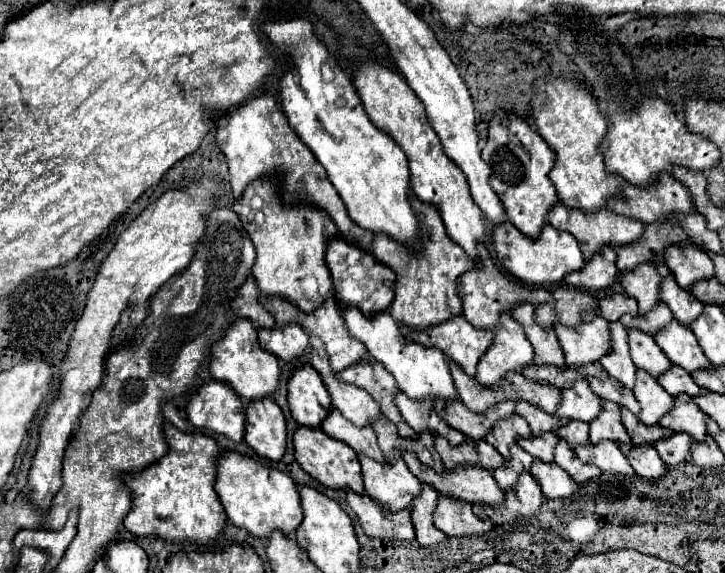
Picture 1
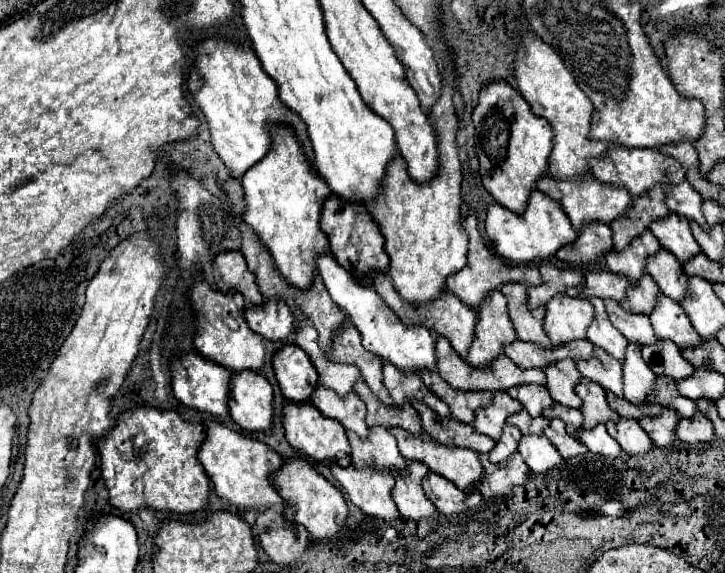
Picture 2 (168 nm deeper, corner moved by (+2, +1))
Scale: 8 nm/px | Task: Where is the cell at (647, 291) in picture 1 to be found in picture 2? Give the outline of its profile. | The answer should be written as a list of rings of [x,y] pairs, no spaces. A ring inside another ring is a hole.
[[[648,230],[642,234],[642,238],[636,238],[632,246],[624,252],[610,250],[606,264],[610,272],[626,276],[632,284],[638,284],[640,278],[646,274],[646,260],[648,256],[654,256],[660,250],[660,242],[654,238],[654,234]]]

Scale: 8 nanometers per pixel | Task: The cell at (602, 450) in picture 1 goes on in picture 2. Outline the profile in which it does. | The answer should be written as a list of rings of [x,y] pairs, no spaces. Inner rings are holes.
[[[600,424],[592,430],[580,430],[580,440],[594,454],[608,456],[608,458],[618,458],[622,454],[620,444],[606,432],[604,424]]]

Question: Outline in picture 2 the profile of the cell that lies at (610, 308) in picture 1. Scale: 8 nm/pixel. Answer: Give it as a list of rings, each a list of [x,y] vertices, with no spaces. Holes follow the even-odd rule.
[[[588,270],[584,288],[580,290],[580,298],[592,298],[598,296],[602,300],[610,298],[614,302],[620,302],[628,294],[628,278],[620,278],[608,270]]]

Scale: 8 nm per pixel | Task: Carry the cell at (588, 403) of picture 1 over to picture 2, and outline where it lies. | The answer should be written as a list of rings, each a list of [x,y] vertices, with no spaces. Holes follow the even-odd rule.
[[[566,358],[562,362],[546,366],[544,372],[548,378],[548,392],[554,402],[568,406],[568,408],[582,408],[580,396],[574,390],[576,384],[582,380],[582,376],[572,358]]]

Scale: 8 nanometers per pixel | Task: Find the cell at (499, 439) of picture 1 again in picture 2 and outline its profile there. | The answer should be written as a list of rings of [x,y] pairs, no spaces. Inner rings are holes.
[[[494,392],[494,402],[476,412],[476,422],[472,424],[480,434],[500,440],[502,428],[510,414],[520,412],[520,402],[512,400],[506,392]]]

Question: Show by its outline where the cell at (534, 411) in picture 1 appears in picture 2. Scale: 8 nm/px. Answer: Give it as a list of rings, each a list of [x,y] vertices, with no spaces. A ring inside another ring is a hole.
[[[516,386],[516,388],[510,388],[508,394],[516,398],[532,418],[542,416],[544,408],[554,406],[554,400],[550,398],[548,390],[542,386]]]

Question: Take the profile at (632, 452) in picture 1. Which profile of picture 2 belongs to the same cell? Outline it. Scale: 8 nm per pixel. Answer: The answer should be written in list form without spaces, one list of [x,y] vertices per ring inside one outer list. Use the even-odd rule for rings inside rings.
[[[620,420],[618,424],[608,422],[606,428],[608,428],[608,434],[630,456],[644,456],[652,450],[652,440],[648,438],[648,434],[640,428],[636,420]]]

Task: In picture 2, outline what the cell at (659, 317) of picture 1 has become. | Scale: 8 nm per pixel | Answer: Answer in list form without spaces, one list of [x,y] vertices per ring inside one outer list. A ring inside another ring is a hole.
[[[644,274],[644,278],[640,278],[640,282],[628,290],[628,296],[620,302],[620,306],[628,312],[650,316],[652,310],[656,308],[658,296],[660,296],[660,290],[656,282],[648,274]]]

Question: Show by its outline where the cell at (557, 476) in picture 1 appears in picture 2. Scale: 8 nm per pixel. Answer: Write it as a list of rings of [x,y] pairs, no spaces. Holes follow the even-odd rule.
[[[522,436],[518,452],[534,474],[546,474],[560,466],[562,456],[546,436]]]

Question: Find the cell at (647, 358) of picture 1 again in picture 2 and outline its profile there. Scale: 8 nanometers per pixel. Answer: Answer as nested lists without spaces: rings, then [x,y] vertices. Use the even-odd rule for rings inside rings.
[[[606,300],[604,304],[606,304],[606,312],[610,316],[610,322],[624,334],[624,338],[628,342],[634,342],[638,346],[648,346],[658,340],[652,326],[650,326],[648,316],[630,314],[630,312],[622,310],[618,306],[618,302],[614,302],[614,300]]]

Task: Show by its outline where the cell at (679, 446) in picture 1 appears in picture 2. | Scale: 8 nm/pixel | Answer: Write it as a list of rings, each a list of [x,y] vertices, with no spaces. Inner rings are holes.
[[[662,410],[658,418],[642,418],[640,426],[656,446],[670,448],[676,438],[678,422],[680,422],[680,416],[674,410]]]

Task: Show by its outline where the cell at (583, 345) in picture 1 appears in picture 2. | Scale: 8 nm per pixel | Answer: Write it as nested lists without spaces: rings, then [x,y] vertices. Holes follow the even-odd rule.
[[[558,294],[546,304],[544,330],[554,346],[562,346],[572,340],[584,340],[592,320],[594,306],[588,300]]]

